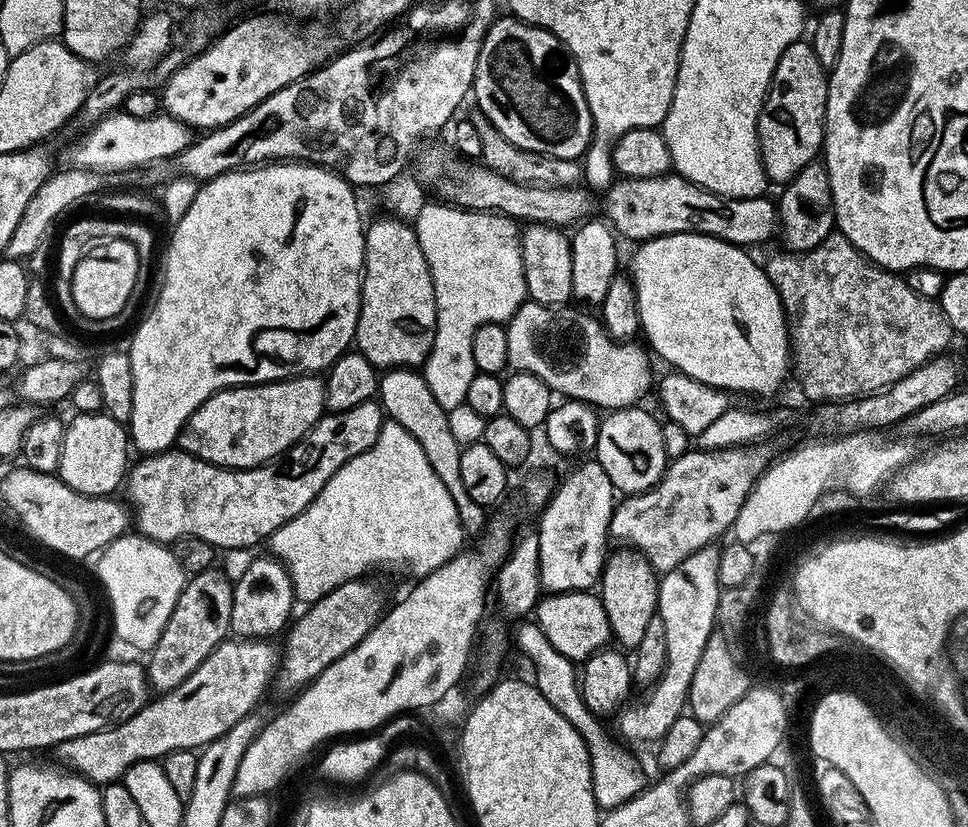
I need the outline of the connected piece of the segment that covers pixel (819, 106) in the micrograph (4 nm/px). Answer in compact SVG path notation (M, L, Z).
M799 40L791 43L779 59L772 75L771 86L768 88L767 98L764 100L763 110L759 116L760 156L764 160L764 170L769 181L779 184L788 183L805 165L815 161L823 149L824 118L826 102L828 101L828 74L821 63L811 43Z

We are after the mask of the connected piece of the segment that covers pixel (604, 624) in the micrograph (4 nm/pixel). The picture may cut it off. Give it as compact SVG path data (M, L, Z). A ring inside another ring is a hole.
M591 591L558 592L545 595L534 609L534 620L540 625L542 634L549 639L554 650L558 650L560 654L573 662L587 660L593 652L599 652L610 640L608 615L604 609L604 603L600 601L599 595L593 594Z

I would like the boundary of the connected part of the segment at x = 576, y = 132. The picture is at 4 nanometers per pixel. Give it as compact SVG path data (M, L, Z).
M511 14L502 16L493 19L492 25L488 27L488 32L484 36L484 40L480 43L480 53L478 54L478 62L474 70L471 90L471 95L473 97L476 96L475 107L483 113L485 118L494 125L508 142L514 142L516 146L522 146L524 150L534 150L542 156L553 156L563 160L580 160L589 151L590 145L593 143L594 129L592 127L592 115L584 97L584 87L580 81L580 71L576 65L576 59L571 56L567 48L561 45L560 40L554 33L548 32L544 28L539 28L537 24L528 24L525 20L518 20Z

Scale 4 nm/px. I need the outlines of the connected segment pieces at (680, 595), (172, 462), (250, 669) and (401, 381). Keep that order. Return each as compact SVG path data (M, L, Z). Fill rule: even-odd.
M707 544L686 558L672 571L663 573L656 586L657 615L665 623L667 665L646 698L622 708L617 715L618 728L627 743L657 743L683 713L696 666L716 628L716 614L721 591L718 578L719 545Z
M169 450L145 455L131 465L126 476L128 488L127 503L134 513L134 528L141 536L149 540L175 542L184 536L202 538L210 542L217 550L223 548L248 548L256 544L260 536L271 537L278 532L290 518L302 514L304 504L292 504L292 484L280 480L276 488L260 488L259 467L255 468L219 468L217 464L207 464L187 450Z
M244 638L222 641L186 682L156 698L160 700L146 703L140 712L121 719L116 724L116 732L112 726L105 726L98 736L97 733L86 734L76 752L79 775L91 777L97 785L103 786L113 783L118 773L122 774L139 760L159 761L172 752L204 748L255 709L252 707L259 702L268 679L271 676L273 679L277 672L278 648L276 652L272 642L249 642Z
M389 368L380 376L380 387L378 389L378 401L388 411L387 419L393 424L402 426L422 446L430 466L438 478L442 478L450 496L458 507L460 522L467 535L481 535L487 527L488 514L485 505L478 504L470 498L466 486L462 481L462 466L460 465L460 453L462 445L456 440L451 432L449 411L443 409L434 398L433 391L427 385L423 371L416 368Z

